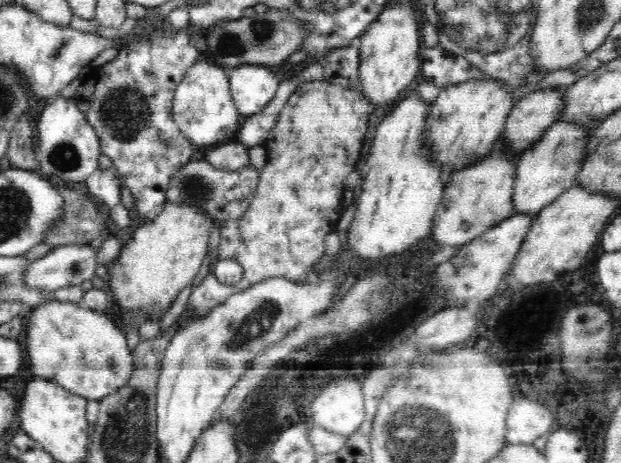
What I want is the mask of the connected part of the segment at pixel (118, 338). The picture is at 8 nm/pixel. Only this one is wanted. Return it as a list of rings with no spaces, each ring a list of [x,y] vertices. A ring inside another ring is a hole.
[[[53,299],[41,307],[37,306],[37,309],[32,311],[25,330],[27,330],[25,347],[27,347],[33,373],[88,401],[99,401],[107,395],[112,395],[117,392],[117,389],[126,385],[131,377],[134,369],[133,351],[127,345],[124,331],[105,314],[79,307],[75,303],[61,303],[61,301]]]

